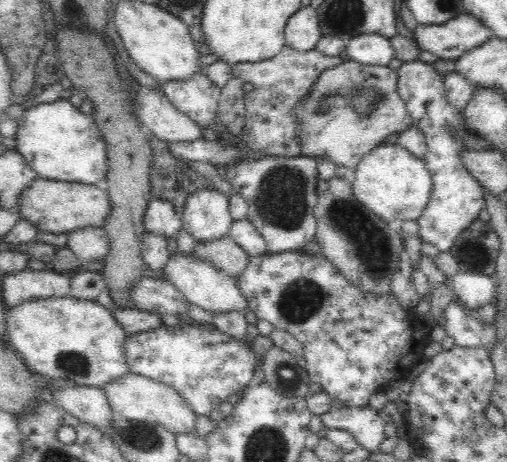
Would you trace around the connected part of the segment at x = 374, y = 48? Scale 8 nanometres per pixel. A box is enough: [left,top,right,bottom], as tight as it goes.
[343,34,395,66]

